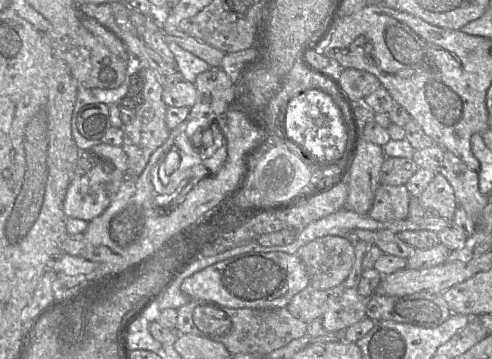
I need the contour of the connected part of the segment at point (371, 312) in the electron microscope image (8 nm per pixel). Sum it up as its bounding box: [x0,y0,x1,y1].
[366,292,452,328]

